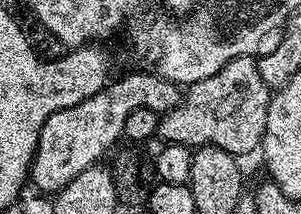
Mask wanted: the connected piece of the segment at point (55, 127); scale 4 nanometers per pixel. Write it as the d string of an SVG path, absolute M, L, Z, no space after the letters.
M136 69L133 75L115 79L92 97L86 97L86 101L63 107L58 109L58 113L48 116L46 125L42 125L42 133L38 137L36 156L32 158L30 183L40 190L37 192L61 191L67 183L74 181L74 177L78 177L78 173L82 173L82 169L99 164L100 157L117 146L116 138L119 140L123 136L126 117L134 113L134 109L163 113L180 105L181 88L161 75Z

